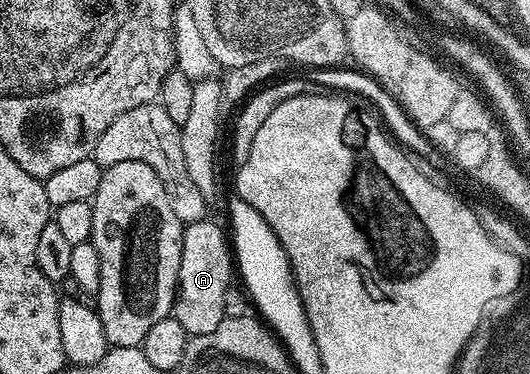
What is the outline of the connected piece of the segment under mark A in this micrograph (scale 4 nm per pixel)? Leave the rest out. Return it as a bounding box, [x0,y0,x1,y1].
[172,217,235,336]

